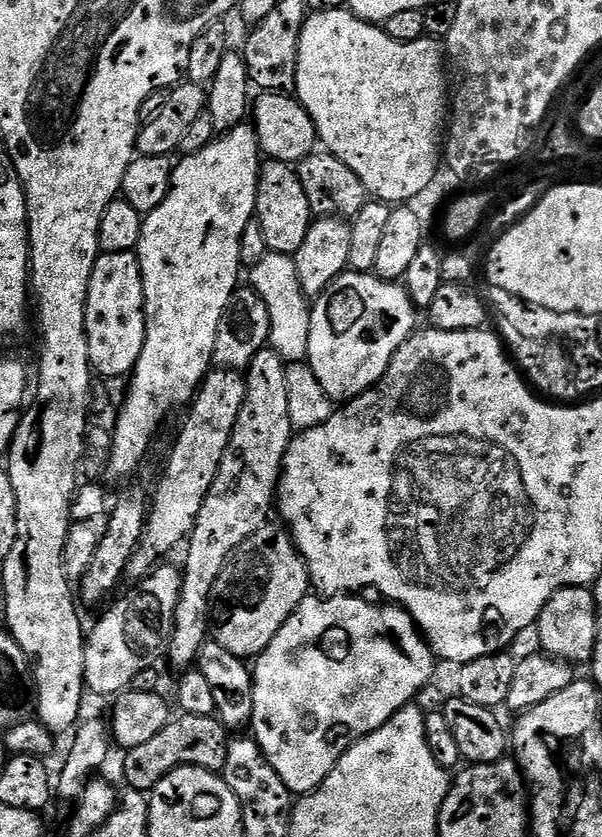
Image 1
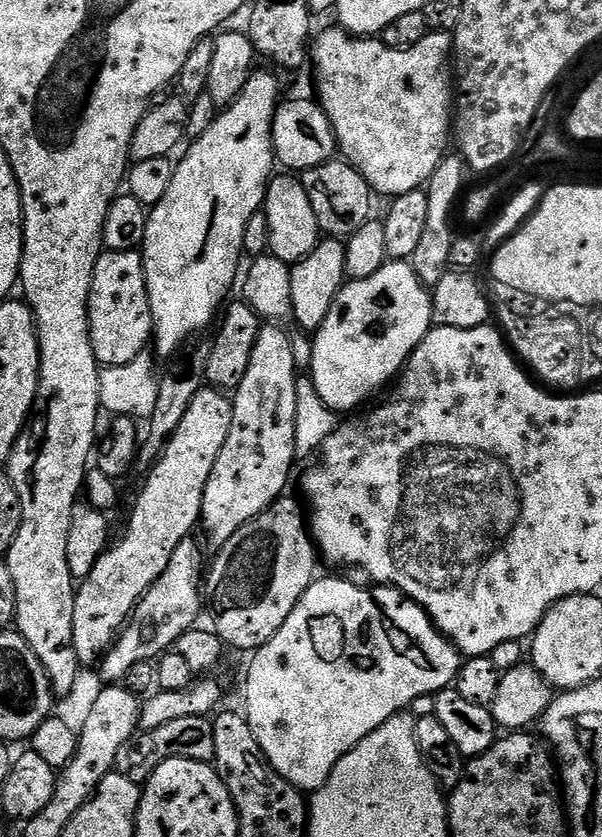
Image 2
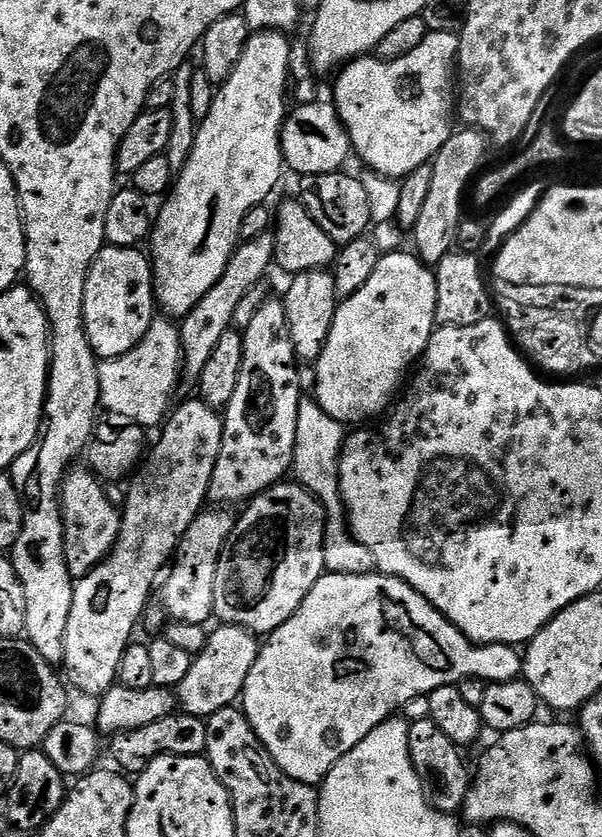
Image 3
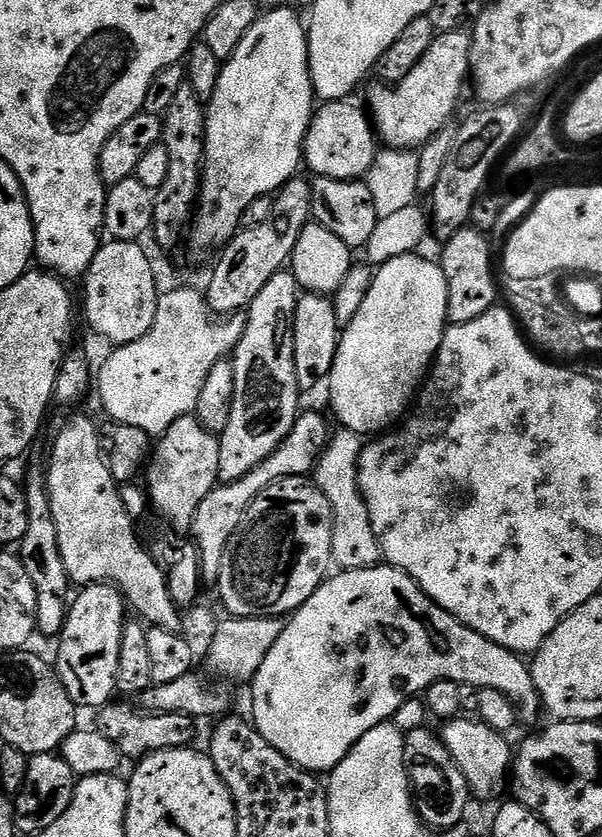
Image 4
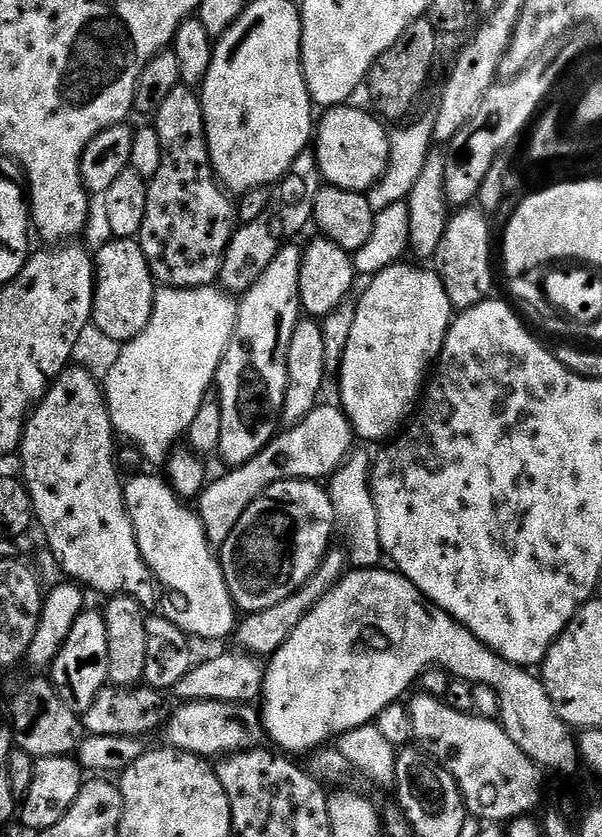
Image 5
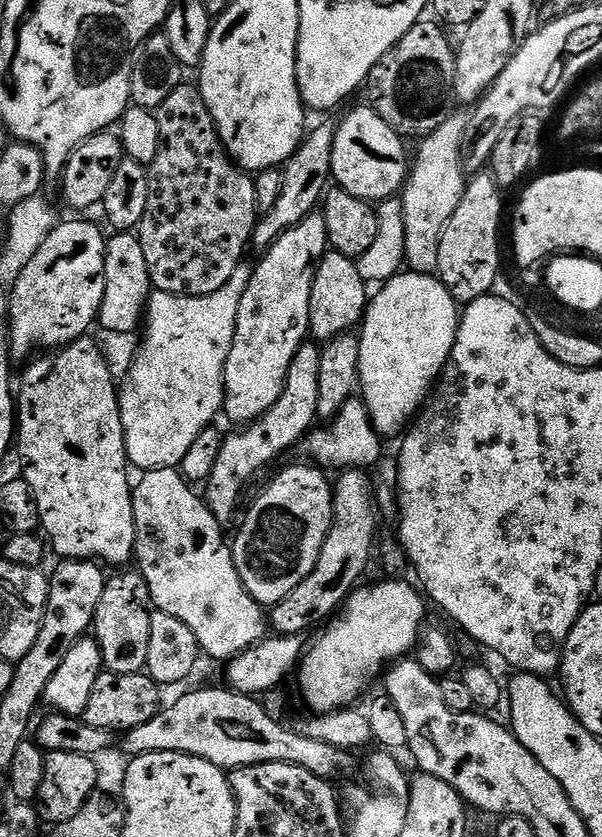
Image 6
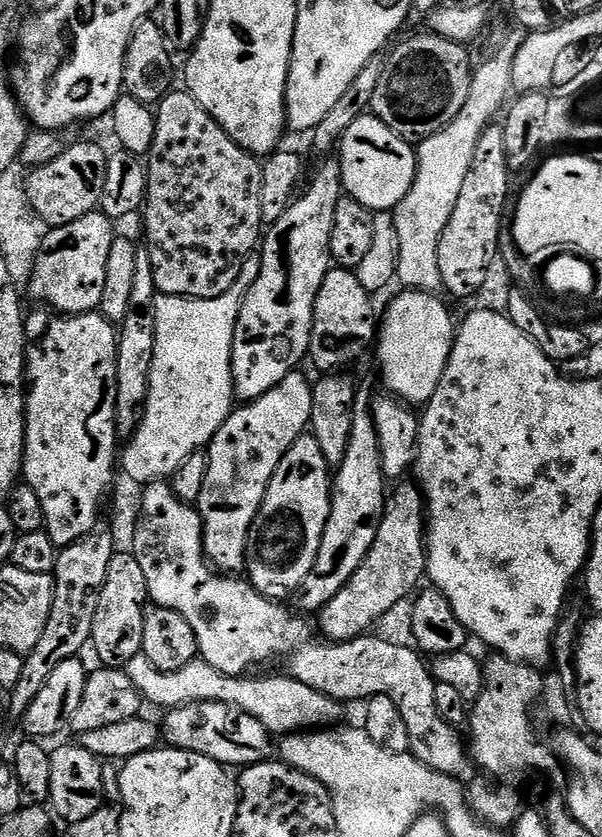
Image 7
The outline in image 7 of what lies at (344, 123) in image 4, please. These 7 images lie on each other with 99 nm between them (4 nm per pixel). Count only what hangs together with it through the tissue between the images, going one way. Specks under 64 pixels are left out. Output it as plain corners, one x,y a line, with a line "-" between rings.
365,114
346,130
338,145
340,183
351,199
362,202
373,214
392,212
406,198
416,177
416,150
386,122

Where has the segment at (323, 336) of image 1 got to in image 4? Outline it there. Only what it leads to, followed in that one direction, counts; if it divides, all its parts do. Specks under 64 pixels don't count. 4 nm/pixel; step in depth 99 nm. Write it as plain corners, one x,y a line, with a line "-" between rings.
418,255
392,258
379,265
366,294
366,302
362,302
352,321
343,325
340,345
336,347
336,357
326,387
332,399
332,412
345,431
359,436
372,436
389,429
409,411
426,373
436,359
448,324
446,278
435,259
423,260

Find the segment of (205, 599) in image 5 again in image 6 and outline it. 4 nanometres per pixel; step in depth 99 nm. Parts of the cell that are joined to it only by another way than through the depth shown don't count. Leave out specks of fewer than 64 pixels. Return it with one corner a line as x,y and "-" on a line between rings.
159,468
158,470
150,470
149,472
143,473
139,477
141,480
140,481
135,481
133,490
132,490
132,513
134,514
134,526
136,527
136,550
134,553
134,564
135,567
144,575
146,578
146,586
148,587
148,597
152,600
152,608
155,609
155,611
158,612
165,612
166,614
171,614
174,618
179,618
180,621
186,622
186,626
190,626
190,630
194,630
194,638
198,638
198,642
200,643
200,650
201,653
205,657
208,656
213,656
214,659
216,660
221,660
221,662
227,662
232,659
233,656
237,656
238,653
240,653
242,650
246,650
250,646
254,646
259,642
259,640
265,639
266,636
266,612
265,609
261,606
259,602
257,602
251,594
246,590
246,586
242,586
242,580
238,578
238,570
234,566
234,562
232,561
232,549
229,547
229,545
226,543
226,536
224,540
224,532
222,529
222,524
221,521
217,520
216,515
214,515
213,512
208,509
205,497
203,495
200,496
195,487
193,485
189,484
187,480
184,479
184,475
179,472
179,470
174,469
174,468

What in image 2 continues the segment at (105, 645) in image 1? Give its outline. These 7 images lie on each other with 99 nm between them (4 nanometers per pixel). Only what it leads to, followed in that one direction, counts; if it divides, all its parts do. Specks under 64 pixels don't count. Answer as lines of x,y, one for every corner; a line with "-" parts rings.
195,539
183,540
170,558
170,566
162,570
158,582
146,590
146,594
136,604
127,624
120,630
111,648
103,653
98,665
104,682
123,682
138,662
155,661
164,655
190,629
197,627
196,620
202,616
202,573
206,568
206,556
200,553

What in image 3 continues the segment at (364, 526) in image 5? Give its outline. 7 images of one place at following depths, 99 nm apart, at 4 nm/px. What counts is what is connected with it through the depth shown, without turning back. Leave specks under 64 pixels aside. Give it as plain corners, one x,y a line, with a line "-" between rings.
315,398
301,399
298,406
298,434
294,442
291,471
294,473
295,483
301,484
317,500
324,511
325,569
334,574
370,574
377,571
374,554
370,554
370,550
366,550
366,546
362,546
362,542
353,538
352,530
348,527
348,511
344,508
344,499
340,489
340,455
344,453
345,439
346,428
343,423
330,418
330,414
326,414
326,410
322,410
322,406

